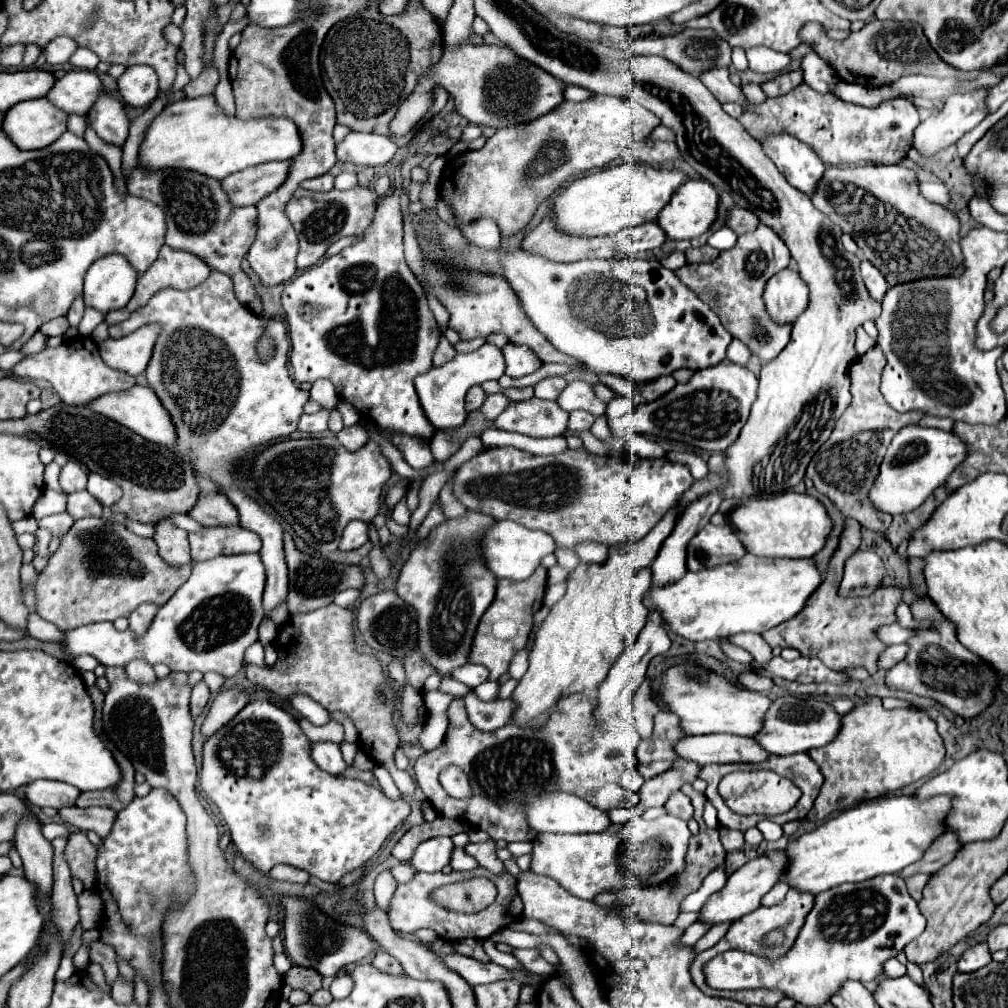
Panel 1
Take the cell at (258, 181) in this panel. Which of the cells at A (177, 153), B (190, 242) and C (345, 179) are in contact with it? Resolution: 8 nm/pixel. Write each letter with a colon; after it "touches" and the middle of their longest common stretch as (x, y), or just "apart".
A: touches (254, 165)
B: touches (229, 201)
C: apart

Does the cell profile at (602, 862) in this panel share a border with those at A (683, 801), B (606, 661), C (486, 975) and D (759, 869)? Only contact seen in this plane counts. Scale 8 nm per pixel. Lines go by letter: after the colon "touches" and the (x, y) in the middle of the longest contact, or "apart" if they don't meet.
A: touches (677, 817)
B: apart
C: apart
D: apart

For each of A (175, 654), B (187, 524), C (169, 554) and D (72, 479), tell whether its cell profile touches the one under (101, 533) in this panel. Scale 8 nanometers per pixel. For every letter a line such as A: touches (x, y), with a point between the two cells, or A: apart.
A: touches (88, 623)
B: apart
C: touches (166, 561)
D: apart

